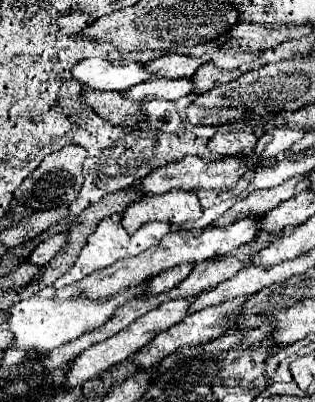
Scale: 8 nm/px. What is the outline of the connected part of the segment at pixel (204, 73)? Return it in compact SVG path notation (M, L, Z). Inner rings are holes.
M205 63L203 67L197 69L197 73L191 77L195 81L195 95L201 95L213 87L219 87L231 79L235 79L239 75L239 71L227 71L227 69L219 69L215 67L215 63Z

